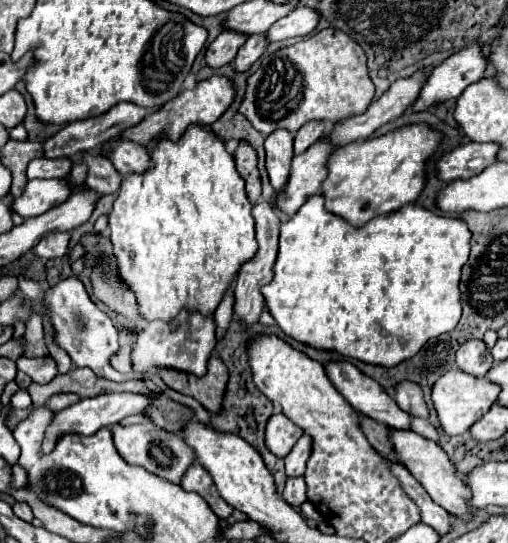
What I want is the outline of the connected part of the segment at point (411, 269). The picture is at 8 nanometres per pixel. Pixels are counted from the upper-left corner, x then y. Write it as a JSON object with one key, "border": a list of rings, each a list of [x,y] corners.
{"border":[[[311,196],[299,212],[281,224],[279,254],[273,280],[261,288],[265,306],[285,336],[315,350],[337,352],[365,364],[393,368],[413,358],[427,340],[451,332],[461,318],[459,276],[469,258],[471,232],[459,218],[441,218],[417,204],[377,216],[363,228],[353,228],[323,206],[323,196]]]}

